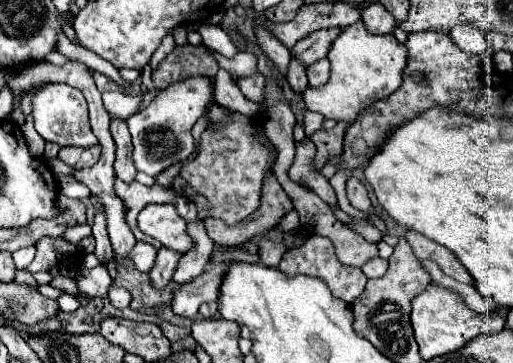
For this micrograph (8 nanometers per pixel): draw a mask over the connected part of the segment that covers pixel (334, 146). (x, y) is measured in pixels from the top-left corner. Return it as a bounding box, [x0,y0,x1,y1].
[311,122,349,168]

